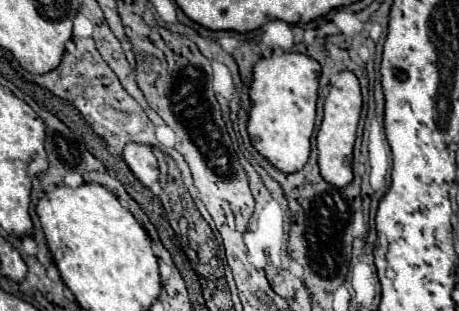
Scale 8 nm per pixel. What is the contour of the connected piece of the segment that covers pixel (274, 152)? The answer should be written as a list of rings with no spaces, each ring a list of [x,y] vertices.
[[[301,53],[273,55],[269,59],[261,59],[253,67],[247,133],[251,137],[251,145],[259,151],[259,155],[283,173],[299,171],[309,157],[317,109],[319,73],[321,65]]]

